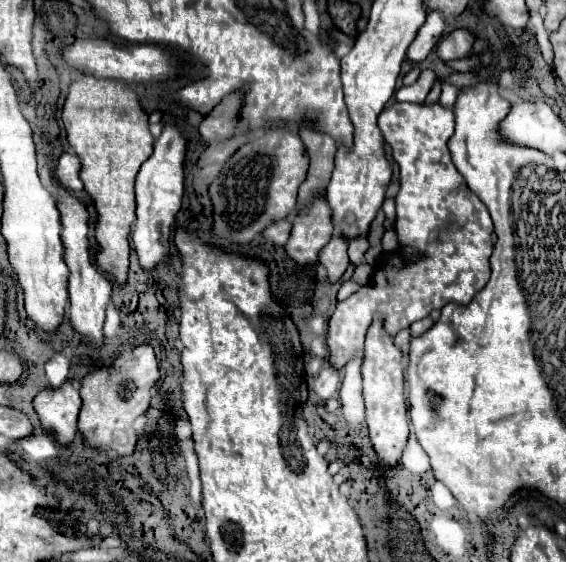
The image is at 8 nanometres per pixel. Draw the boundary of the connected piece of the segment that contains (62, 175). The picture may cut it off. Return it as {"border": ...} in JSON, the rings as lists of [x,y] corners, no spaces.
{"border":[[[64,152],[56,164],[56,180],[68,188],[68,190],[82,190],[84,184],[80,180],[80,170],[82,170],[82,162],[76,154],[70,154],[70,152]]]}

